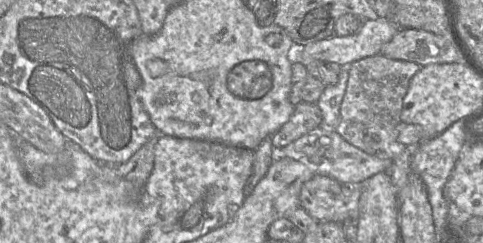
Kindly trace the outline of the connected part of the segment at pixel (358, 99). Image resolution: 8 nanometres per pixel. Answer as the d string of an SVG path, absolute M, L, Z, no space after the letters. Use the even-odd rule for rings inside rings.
M374 55L350 64L349 78L336 131L351 145L380 159L392 160L389 175L395 195L408 183L413 152L398 141L403 99L410 80L421 69L417 63Z

